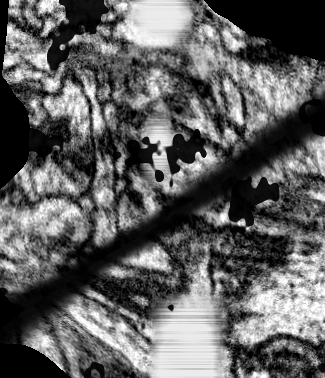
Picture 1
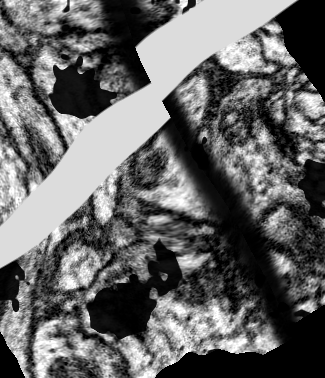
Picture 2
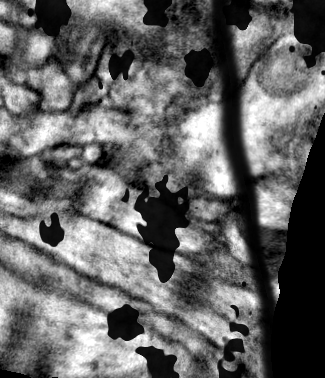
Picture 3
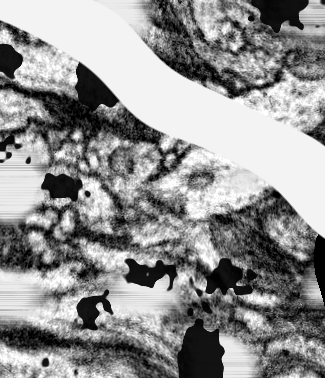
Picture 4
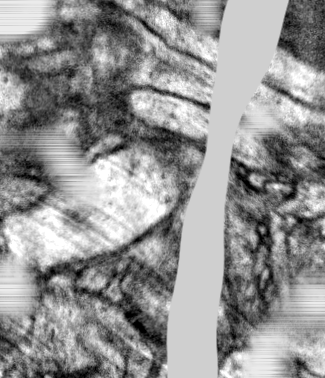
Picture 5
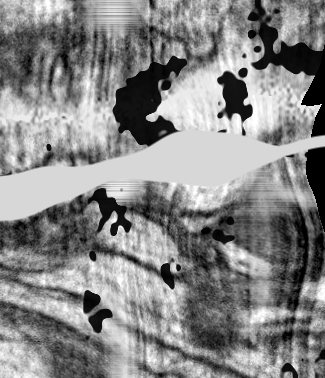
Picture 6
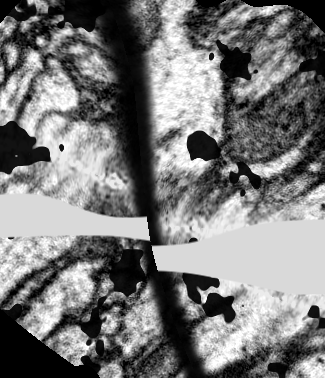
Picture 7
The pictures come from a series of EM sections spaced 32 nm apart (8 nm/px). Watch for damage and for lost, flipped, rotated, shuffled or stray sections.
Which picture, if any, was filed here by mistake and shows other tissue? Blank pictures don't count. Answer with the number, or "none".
none

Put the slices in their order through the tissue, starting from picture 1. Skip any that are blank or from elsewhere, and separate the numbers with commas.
1, 2, 5, 6, 3, 7, 4

